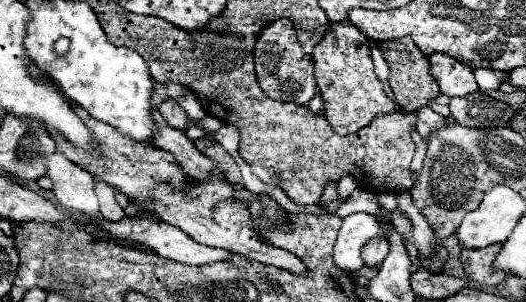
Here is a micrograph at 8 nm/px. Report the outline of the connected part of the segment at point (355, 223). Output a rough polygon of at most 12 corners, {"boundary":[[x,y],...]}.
{"boundary":[[369,214],[343,218],[335,264],[347,272],[361,268],[361,246],[383,236]]}

